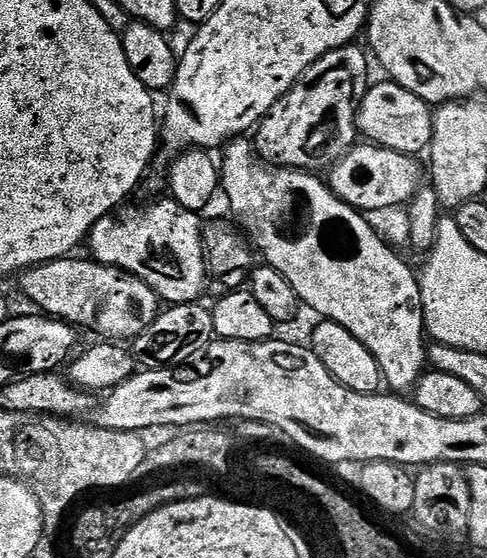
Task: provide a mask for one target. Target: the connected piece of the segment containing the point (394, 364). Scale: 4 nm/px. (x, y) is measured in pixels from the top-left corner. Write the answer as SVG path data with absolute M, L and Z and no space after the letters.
M244 136L232 139L231 142L227 143L227 145L223 147L222 153L224 153L224 162L222 158L222 165L220 166L220 185L222 187L222 194L225 194L225 196L228 197L228 206L230 209L232 209L233 214L231 214L231 217L235 219L235 221L239 223L239 225L243 227L243 229L246 231L247 237L251 239L251 241L254 243L255 249L258 251L258 254L258 249L260 249L260 254L262 257L264 257L261 259L263 259L263 261L267 263L267 265L273 266L274 269L278 272L282 272L282 276L286 276L286 280L290 280L290 288L294 288L294 292L296 293L296 295L298 295L298 297L300 297L301 303L303 303L305 307L309 306L309 308L312 309L314 313L320 314L316 316L319 316L321 319L333 322L334 324L342 324L342 328L346 328L346 332L350 332L350 336L358 336L358 340L362 340L362 344L366 344L366 348L370 348L370 352L374 352L374 360L378 360L378 368L382 372L384 382L386 383L387 389L389 391L411 391L413 387L415 387L416 383L419 382L420 375L425 373L426 370L426 341L424 342L424 337L426 337L426 331L424 329L424 309L422 308L422 292L420 291L421 279L418 277L417 271L415 274L415 272L412 271L411 268L408 267L407 264L404 263L403 260L395 254L395 252L397 251L393 249L393 247L389 245L389 243L386 242L384 238L380 236L379 232L377 232L374 227L371 227L370 224L367 223L365 215L361 213L361 211L356 210L355 208L353 208L353 206L347 206L345 202L341 200L341 198L338 198L336 196L336 193L332 191L327 181L325 181L323 177L317 176L315 173L309 172L307 170L293 170L291 168L285 168L283 166L274 166L265 162L264 159L261 158L259 154L257 154L255 145L253 145L253 143L249 141L247 137Z

